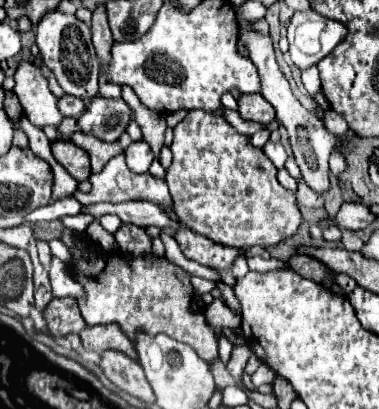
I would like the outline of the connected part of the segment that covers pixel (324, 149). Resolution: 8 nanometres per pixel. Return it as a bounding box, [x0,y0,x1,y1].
[238,16,336,194]

